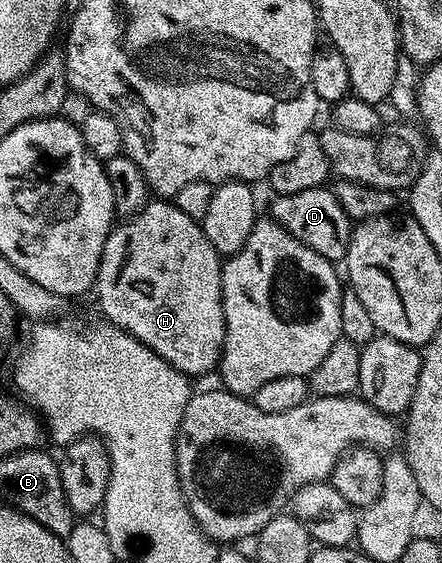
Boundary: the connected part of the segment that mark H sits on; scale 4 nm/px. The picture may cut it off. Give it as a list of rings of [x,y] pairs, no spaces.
[[[155,198],[139,215],[119,222],[106,239],[96,280],[101,314],[121,331],[136,337],[136,341],[148,345],[152,353],[164,357],[168,365],[180,369],[185,375],[206,375],[218,366],[226,332],[222,264],[218,251],[212,249],[208,237],[204,237],[199,220],[188,217],[188,213],[180,213],[173,202]]]

